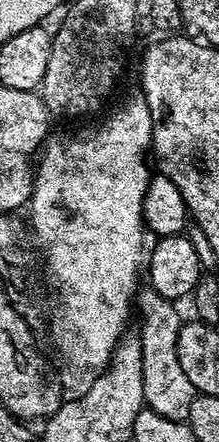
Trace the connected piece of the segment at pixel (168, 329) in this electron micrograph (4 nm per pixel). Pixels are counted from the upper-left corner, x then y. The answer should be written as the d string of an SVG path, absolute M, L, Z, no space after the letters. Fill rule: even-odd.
M150 286L142 287L136 295L136 305L143 314L143 326L139 328L139 335L142 340L142 392L146 407L157 412L163 418L175 421L184 421L192 406L192 400L197 397L197 391L189 381L189 376L181 369L180 361L177 360L176 342L180 328L183 323L183 316L180 316L176 306L170 299L162 297Z

